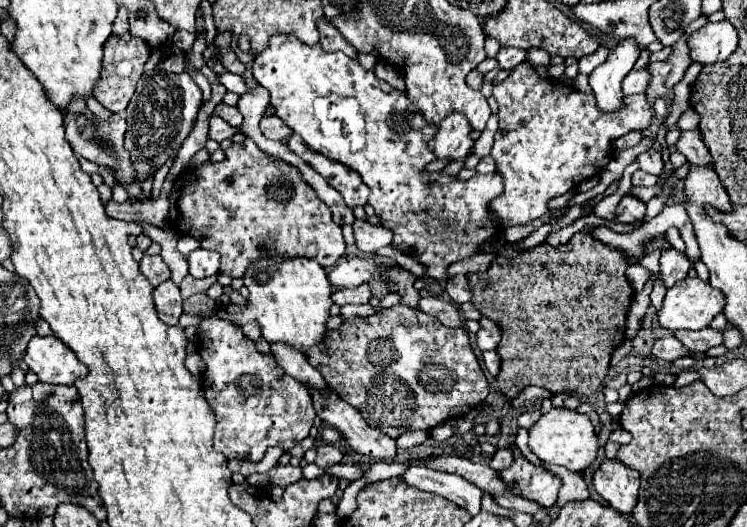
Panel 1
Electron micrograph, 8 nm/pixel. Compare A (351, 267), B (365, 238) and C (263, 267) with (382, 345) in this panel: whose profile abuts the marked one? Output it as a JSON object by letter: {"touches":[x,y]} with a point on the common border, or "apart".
{"A":"apart","B":"apart","C":{"touches":[317,345]}}

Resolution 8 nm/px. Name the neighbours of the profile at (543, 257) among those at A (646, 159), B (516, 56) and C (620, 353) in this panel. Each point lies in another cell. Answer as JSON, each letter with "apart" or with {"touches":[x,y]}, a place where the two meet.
{"A":"apart","B":"apart","C":{"touches":[614,351]}}

